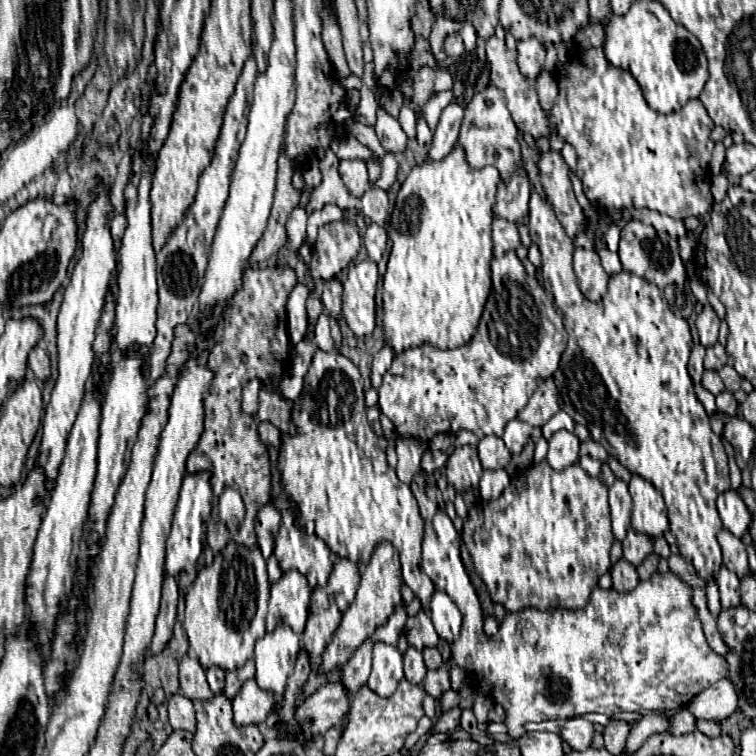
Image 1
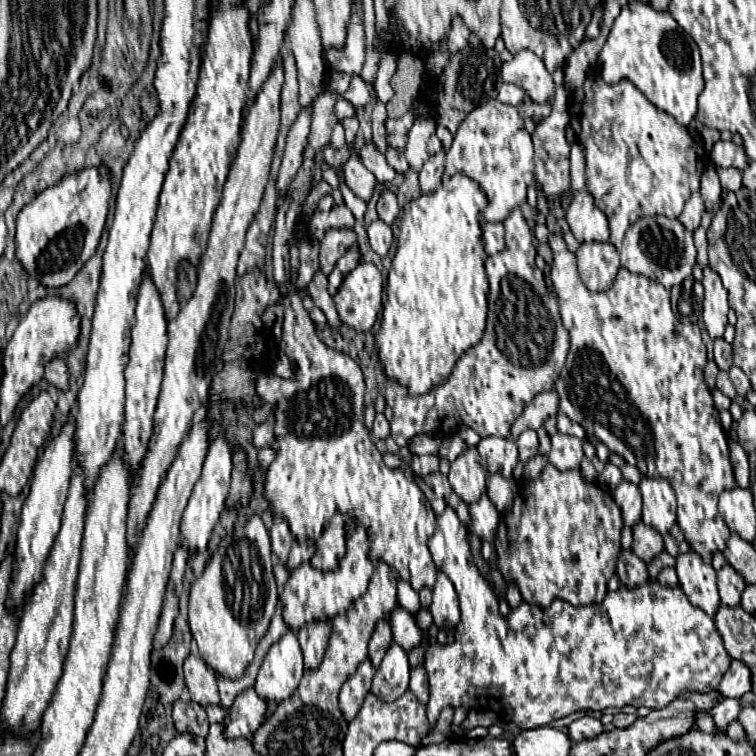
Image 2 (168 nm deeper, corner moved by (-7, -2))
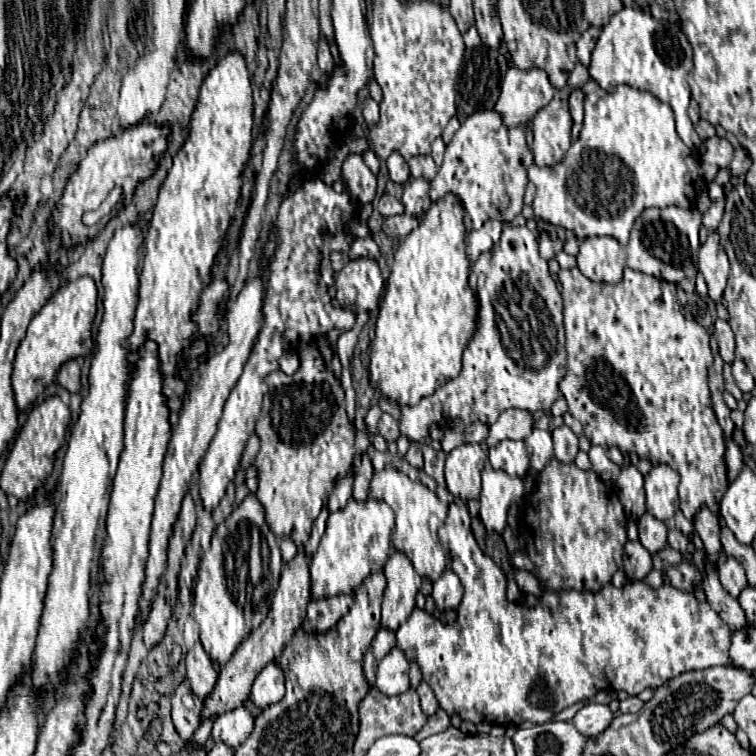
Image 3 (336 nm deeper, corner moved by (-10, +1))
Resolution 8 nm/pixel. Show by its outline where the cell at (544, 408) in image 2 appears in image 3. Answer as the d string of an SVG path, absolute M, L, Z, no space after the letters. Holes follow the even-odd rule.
M506 410L506 412L502 412L500 418L490 426L486 446L492 448L506 438L524 440L532 432L532 422L534 422L534 418L526 410Z

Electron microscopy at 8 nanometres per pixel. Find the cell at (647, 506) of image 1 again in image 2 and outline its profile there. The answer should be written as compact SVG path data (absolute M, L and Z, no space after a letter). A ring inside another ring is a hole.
M643 477L639 483L643 495L643 523L655 527L661 535L667 535L675 523L675 493L665 479Z

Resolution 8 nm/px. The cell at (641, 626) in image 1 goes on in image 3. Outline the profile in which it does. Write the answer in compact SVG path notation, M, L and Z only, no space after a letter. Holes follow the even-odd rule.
M450 504L446 524L440 530L440 540L452 558L452 570L464 586L464 598L458 606L456 622L444 626L426 610L414 608L396 632L398 648L406 658L416 660L422 678L430 684L440 708L446 710L448 716L456 714L474 724L544 724L564 708L584 698L592 698L598 690L626 690L628 694L640 694L644 688L658 688L686 670L702 670L730 662L730 628L706 602L700 604L690 592L670 586L654 590L638 580L628 582L622 588L608 584L600 592L544 592L544 608L540 604L528 608L502 598L501 614L501 596L504 596L501 591L506 590L506 576L476 544L470 524L468 508Z

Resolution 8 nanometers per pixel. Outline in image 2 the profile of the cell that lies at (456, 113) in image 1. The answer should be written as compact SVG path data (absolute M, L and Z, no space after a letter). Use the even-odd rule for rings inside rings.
M441 149L439 153L431 155L429 161L423 165L423 169L419 171L419 185L423 193L431 193L439 187L441 177L443 177L443 167L445 167L445 149Z

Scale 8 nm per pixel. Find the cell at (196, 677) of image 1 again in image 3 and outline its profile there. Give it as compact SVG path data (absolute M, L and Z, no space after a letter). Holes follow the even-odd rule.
M194 644L192 650L188 650L186 654L186 680L192 686L192 692L204 700L210 690L216 684L216 670L212 666L212 660L208 658L208 654L204 652L202 644Z

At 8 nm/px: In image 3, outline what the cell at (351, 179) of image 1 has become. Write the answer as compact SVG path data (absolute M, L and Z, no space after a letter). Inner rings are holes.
M350 154L342 164L342 176L352 198L368 204L376 196L376 176L364 164L360 154Z

